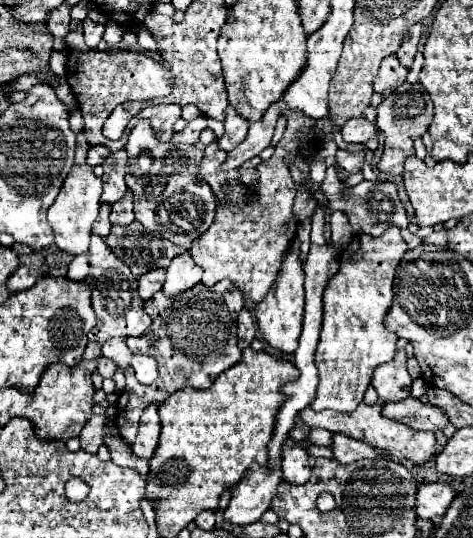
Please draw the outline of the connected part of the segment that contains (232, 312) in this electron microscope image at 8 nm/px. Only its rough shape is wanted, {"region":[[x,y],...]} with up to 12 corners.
{"region":[[231,281],[145,303],[135,355],[157,359],[141,385],[125,369],[115,425],[127,443],[149,401],[207,389],[241,359]]}

